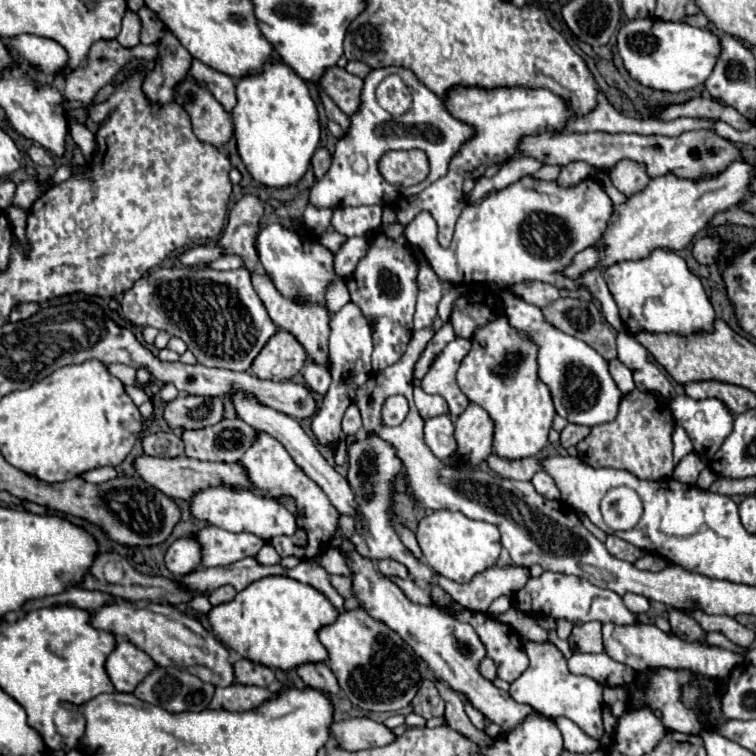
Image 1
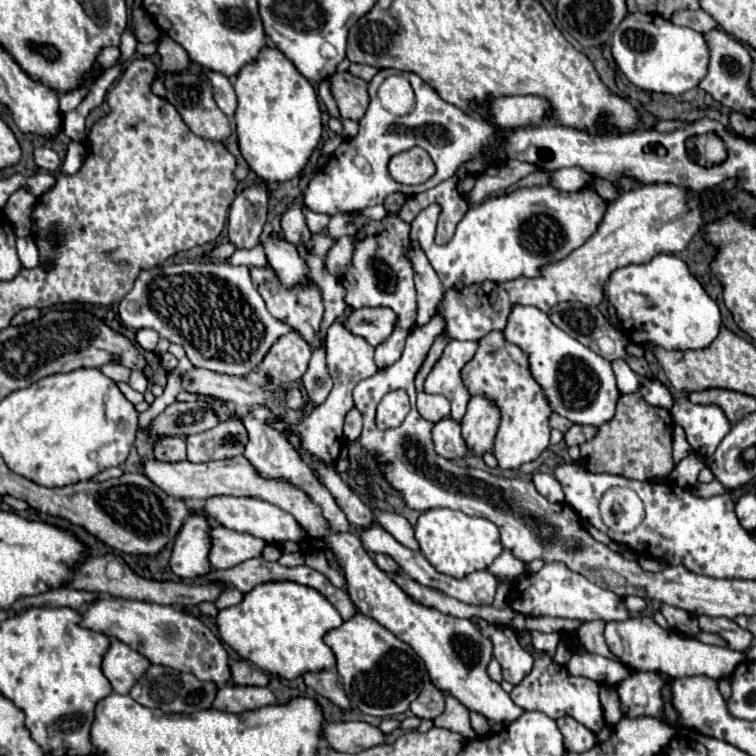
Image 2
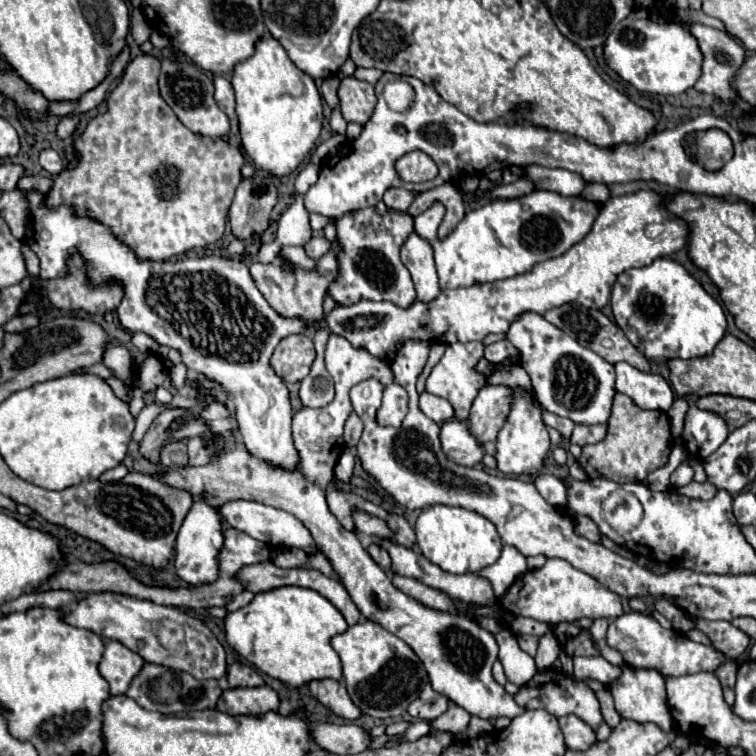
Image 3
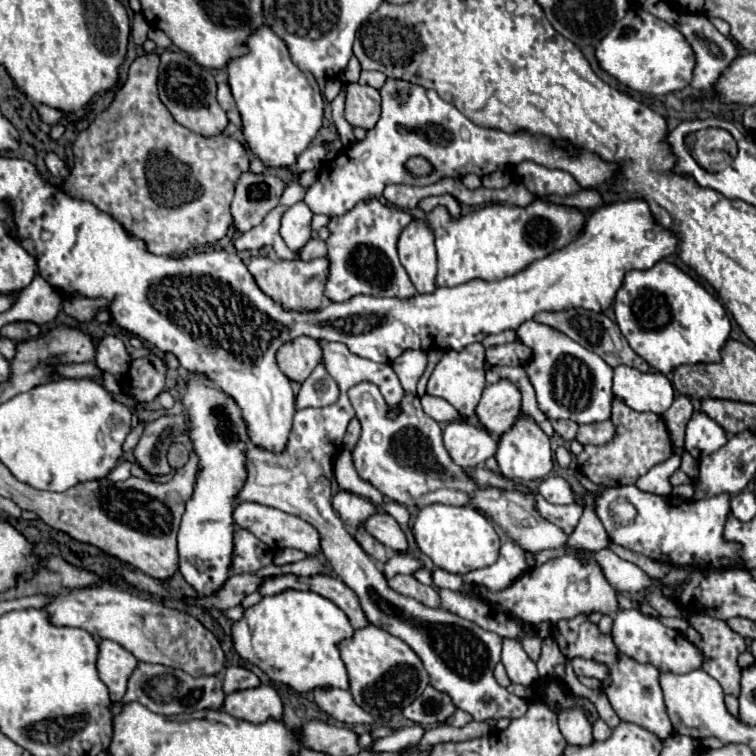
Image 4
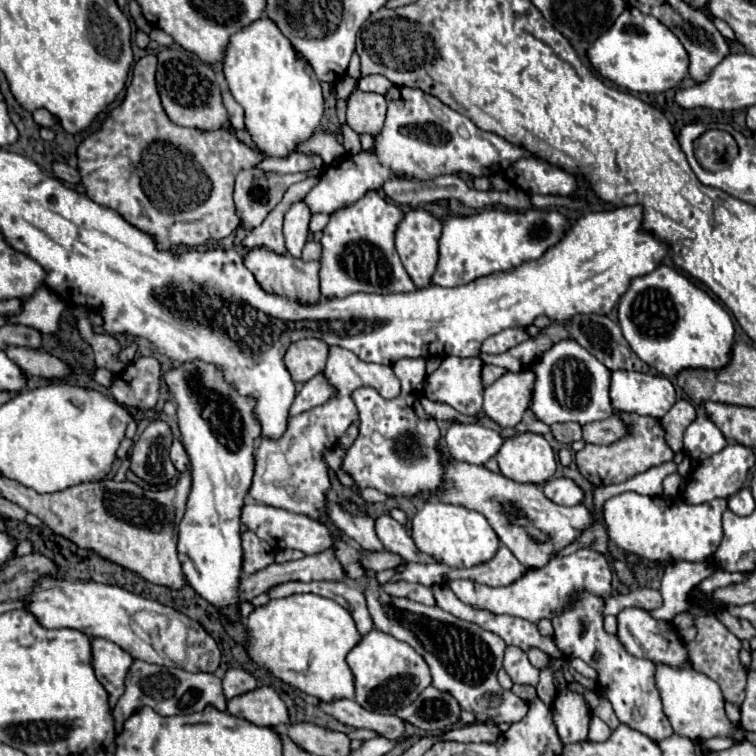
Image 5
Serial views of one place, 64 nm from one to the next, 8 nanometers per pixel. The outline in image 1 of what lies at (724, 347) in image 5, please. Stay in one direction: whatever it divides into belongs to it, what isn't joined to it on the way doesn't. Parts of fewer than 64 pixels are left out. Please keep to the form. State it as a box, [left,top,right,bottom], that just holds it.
[604,248,716,336]

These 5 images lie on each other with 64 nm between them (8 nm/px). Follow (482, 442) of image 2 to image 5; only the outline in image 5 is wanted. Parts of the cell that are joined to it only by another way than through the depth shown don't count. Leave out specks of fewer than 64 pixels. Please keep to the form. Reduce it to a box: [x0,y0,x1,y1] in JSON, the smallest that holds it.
[482,370,534,430]

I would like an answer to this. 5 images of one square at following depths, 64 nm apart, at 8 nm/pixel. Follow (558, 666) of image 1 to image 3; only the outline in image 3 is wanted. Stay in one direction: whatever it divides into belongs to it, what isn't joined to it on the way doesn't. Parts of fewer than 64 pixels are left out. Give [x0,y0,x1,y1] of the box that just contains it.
[514,668,602,730]

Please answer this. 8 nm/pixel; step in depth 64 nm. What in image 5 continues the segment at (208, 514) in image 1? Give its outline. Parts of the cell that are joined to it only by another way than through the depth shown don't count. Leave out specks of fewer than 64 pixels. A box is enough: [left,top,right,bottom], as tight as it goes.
[240,504,332,554]

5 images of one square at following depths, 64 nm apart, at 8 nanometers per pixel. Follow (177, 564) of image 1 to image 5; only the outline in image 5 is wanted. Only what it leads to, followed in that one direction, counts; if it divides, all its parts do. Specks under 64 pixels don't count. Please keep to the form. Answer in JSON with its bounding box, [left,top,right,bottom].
[164,360,260,622]

